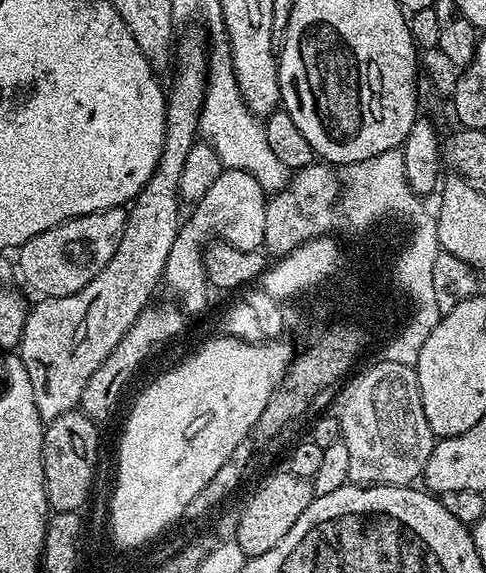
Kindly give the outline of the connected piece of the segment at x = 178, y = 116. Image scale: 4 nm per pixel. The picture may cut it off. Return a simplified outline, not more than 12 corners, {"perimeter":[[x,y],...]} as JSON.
{"perimeter":[[207,36],[173,48],[162,151],[112,261],[39,298],[16,351],[43,421],[81,404],[163,282]]}

